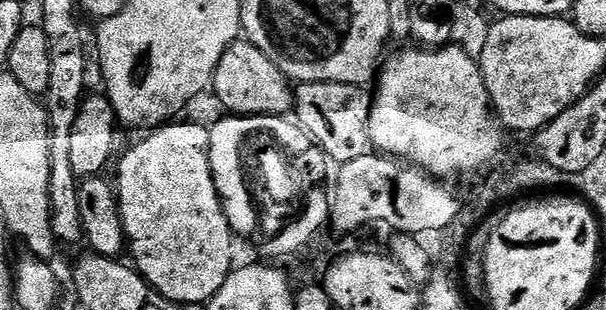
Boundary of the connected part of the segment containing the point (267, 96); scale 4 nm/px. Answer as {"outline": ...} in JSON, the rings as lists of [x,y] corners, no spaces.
{"outline":[[[248,40],[232,42],[227,52],[223,52],[213,73],[211,90],[233,116],[285,116],[295,106],[295,90],[289,79]]]}

